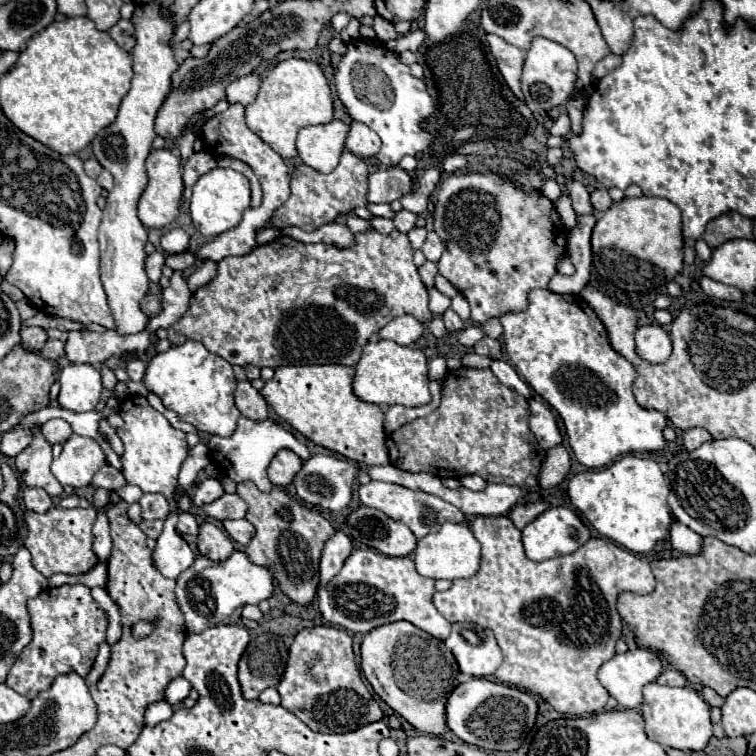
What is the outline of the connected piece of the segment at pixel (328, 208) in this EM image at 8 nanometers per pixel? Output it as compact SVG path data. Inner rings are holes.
M349 150L341 154L341 160L331 174L321 174L305 164L299 164L291 174L291 196L281 208L275 210L271 224L279 230L297 226L311 232L327 222L333 222L339 214L349 214L357 206L367 206L367 176L367 164Z

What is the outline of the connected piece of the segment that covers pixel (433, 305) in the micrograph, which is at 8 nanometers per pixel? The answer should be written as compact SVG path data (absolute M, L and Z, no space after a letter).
M435 288L429 290L429 310L433 312L433 316L441 316L449 306L451 306L451 300L445 294L441 294Z

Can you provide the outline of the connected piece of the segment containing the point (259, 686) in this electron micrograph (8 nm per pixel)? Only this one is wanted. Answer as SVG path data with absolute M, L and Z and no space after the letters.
M271 634L255 636L239 660L243 698L255 700L269 686L277 686L287 662L287 648Z

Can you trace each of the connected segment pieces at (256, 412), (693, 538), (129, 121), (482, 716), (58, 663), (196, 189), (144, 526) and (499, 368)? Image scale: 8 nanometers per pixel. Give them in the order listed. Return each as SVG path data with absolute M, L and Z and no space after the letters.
M249 380L245 382L237 382L237 390L235 390L235 406L239 408L239 412L255 422L261 422L267 418L269 406L265 402L265 398L251 386Z
M673 522L671 526L671 546L681 554L699 554L701 552L701 536L695 534L681 522Z
M143 4L135 10L133 16L133 24L135 24L135 38L137 44L131 50L133 56L133 80L131 80L131 88L129 92L123 96L119 112L117 112L117 120L107 126L105 130L99 132L99 136L91 142L93 154L99 160L99 164L109 170L113 174L115 180L115 188L107 194L107 206L103 210L103 222L99 226L99 246L101 246L101 282L105 286L107 298L109 298L109 306L113 310L113 318L117 324L117 332L119 334L135 334L145 330L147 326L147 316L139 310L139 302L141 298L147 294L149 290L149 278L145 272L145 242L147 242L147 230L145 226L139 222L137 218L137 200L143 194L145 186L147 186L147 172L145 172L145 158L147 154L153 150L151 144L155 140L155 132L153 132L153 120L157 116L157 110L161 108L163 100L167 98L167 92L171 90L171 74L177 70L177 62L173 58L173 48L171 48L171 38L173 38L173 20L161 12L159 4Z
M471 678L465 684L459 684L447 698L445 706L447 726L463 742L475 744L485 750L511 752L517 750L527 730L533 728L537 718L537 702L517 688L491 682L487 678Z
M83 584L45 588L39 592L39 596L27 602L27 610L31 618L33 638L17 656L5 684L33 700L41 690L47 690L59 674L89 674L97 656L97 648L101 642L105 642L107 616L103 608L91 598L89 588Z
M217 166L211 172L203 174L197 180L197 184L193 186L193 196L189 202L193 226L203 236L219 236L219 234L235 228L241 222L243 212L249 208L249 200L251 200L249 180L233 168L219 168Z
M143 520L143 522L141 522L141 530L143 530L149 538L157 538L157 536L161 534L161 530L163 530L163 520L151 520L151 522Z
M493 360L493 362L491 362L491 370L493 370L493 374L497 376L497 380L499 380L503 386L515 390L517 394L525 396L527 400L531 398L531 390L529 390L529 386L527 386L527 382L515 372L515 368L513 368L509 362L505 362L505 360Z

